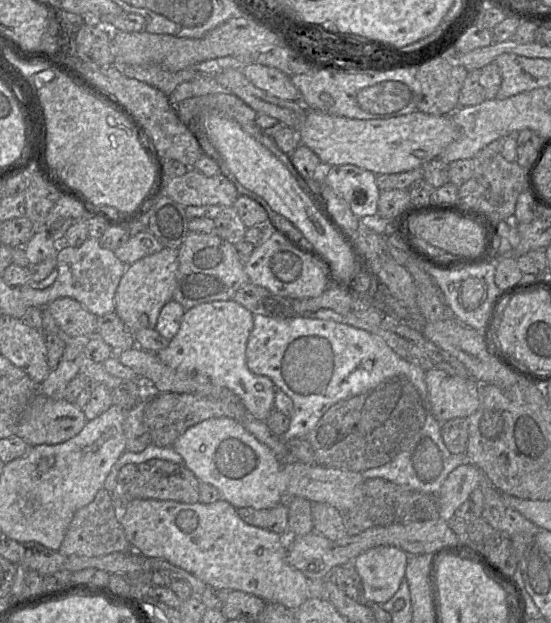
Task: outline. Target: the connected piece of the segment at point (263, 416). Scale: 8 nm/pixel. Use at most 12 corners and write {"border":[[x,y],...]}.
{"border":[[233,299],[185,311],[154,354],[204,374],[265,421],[276,387],[247,367],[253,314]]}

